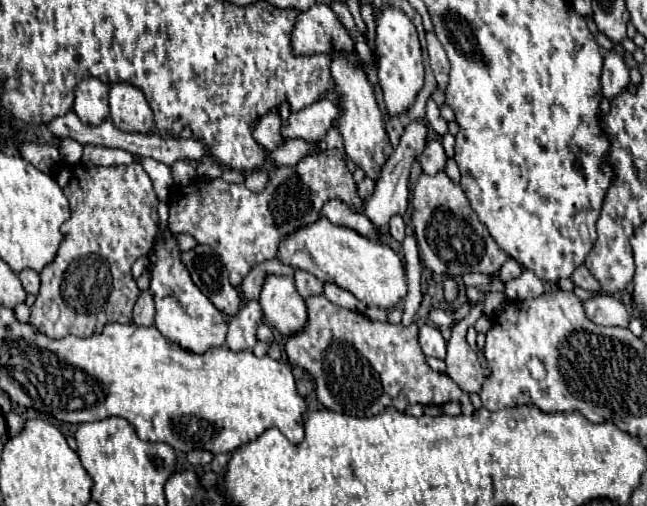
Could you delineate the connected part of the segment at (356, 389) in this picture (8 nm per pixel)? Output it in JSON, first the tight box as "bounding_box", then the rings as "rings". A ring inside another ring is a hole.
{"bounding_box":[285,295,475,417],"rings":[[[315,295],[307,299],[309,305],[309,321],[307,327],[287,337],[285,353],[289,357],[291,365],[297,365],[305,371],[309,371],[315,377],[315,393],[317,399],[335,413],[345,413],[353,417],[371,417],[383,413],[387,407],[393,407],[397,411],[405,411],[409,405],[447,405],[447,403],[459,403],[463,415],[471,415],[475,407],[471,405],[469,393],[461,391],[459,385],[449,379],[445,373],[433,371],[425,363],[425,355],[417,343],[417,325],[391,325],[391,323],[379,323],[369,321],[365,315],[357,311],[343,309],[323,295]]]}

